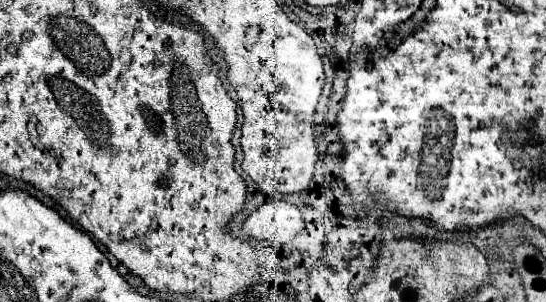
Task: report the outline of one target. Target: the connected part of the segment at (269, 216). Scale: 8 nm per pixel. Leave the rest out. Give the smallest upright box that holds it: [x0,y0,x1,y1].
[242,200,304,246]

